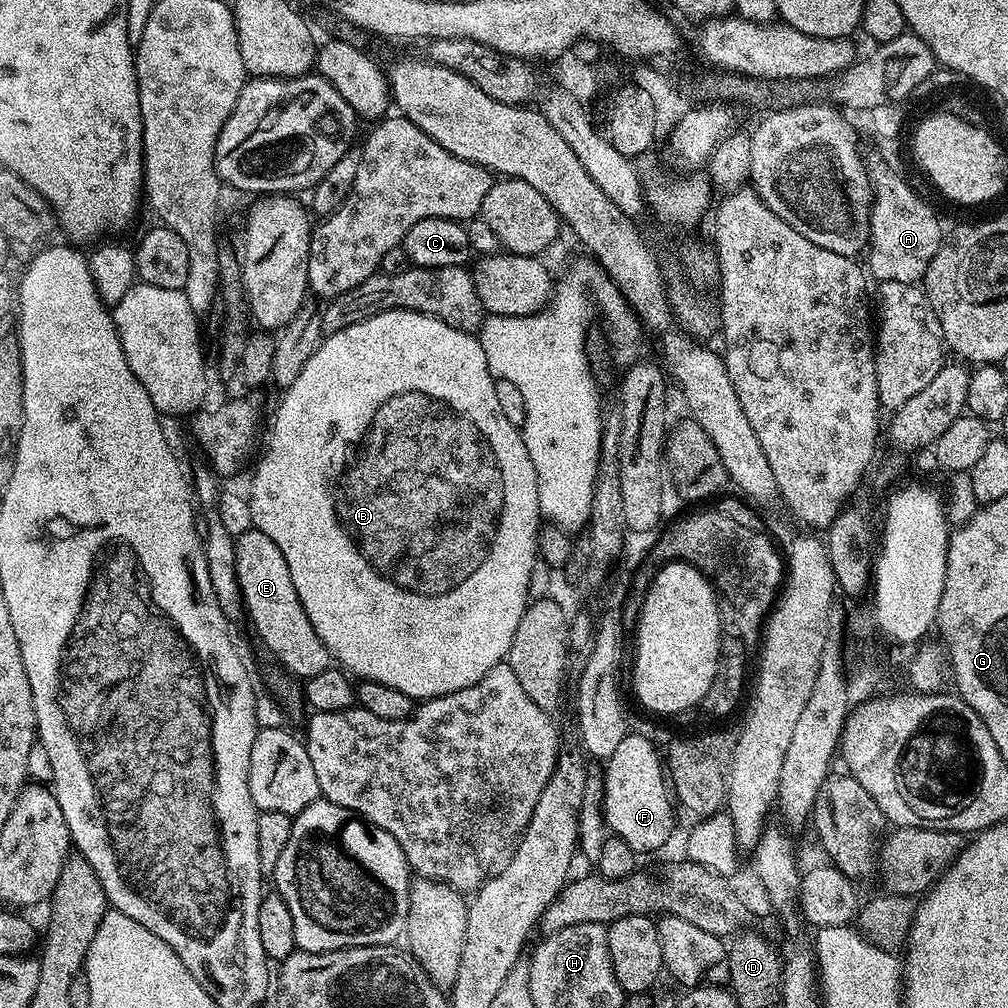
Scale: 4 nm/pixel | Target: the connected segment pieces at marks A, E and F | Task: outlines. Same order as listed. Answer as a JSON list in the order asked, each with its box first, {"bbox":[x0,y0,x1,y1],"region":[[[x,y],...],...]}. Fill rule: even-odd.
[{"bbox":[867,165,940,284],"region":[[[886,165],[873,167],[872,203],[868,217],[867,271],[873,281],[902,282],[916,284],[923,281],[926,270],[940,249],[940,220],[936,212],[903,180],[892,176]],[[872,271],[872,272],[871,272]]]},{"bbox":[235,527,330,678],"region":[[[251,527],[248,532],[235,537],[236,573],[240,587],[243,615],[248,616],[256,636],[272,651],[283,671],[296,678],[320,678],[330,665],[330,657],[322,638],[310,626],[306,610],[294,590],[290,579],[290,566],[286,566],[286,553],[263,530]]]},{"bbox":[602,734,674,854],"region":[[[629,734],[614,749],[602,772],[604,780],[604,822],[611,835],[622,838],[637,854],[656,852],[672,836],[674,800],[666,779],[662,756],[644,736]]]}]

